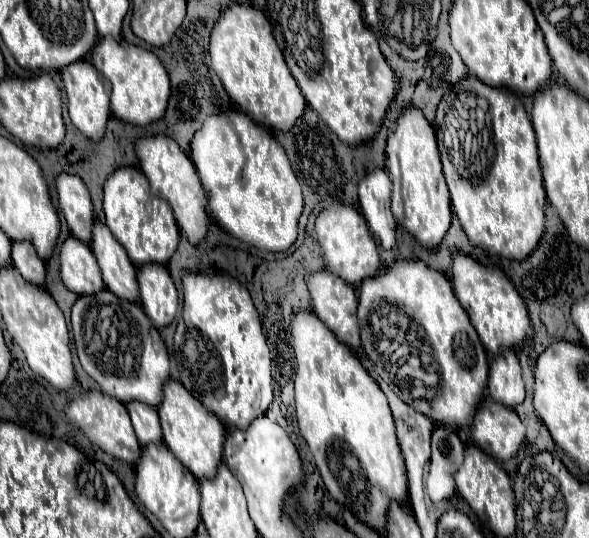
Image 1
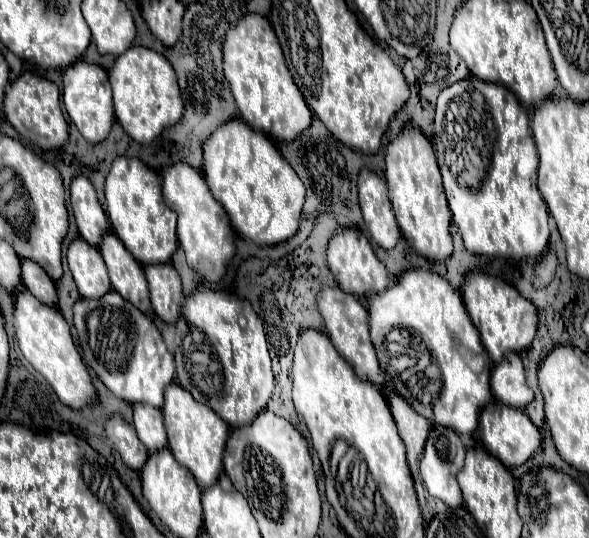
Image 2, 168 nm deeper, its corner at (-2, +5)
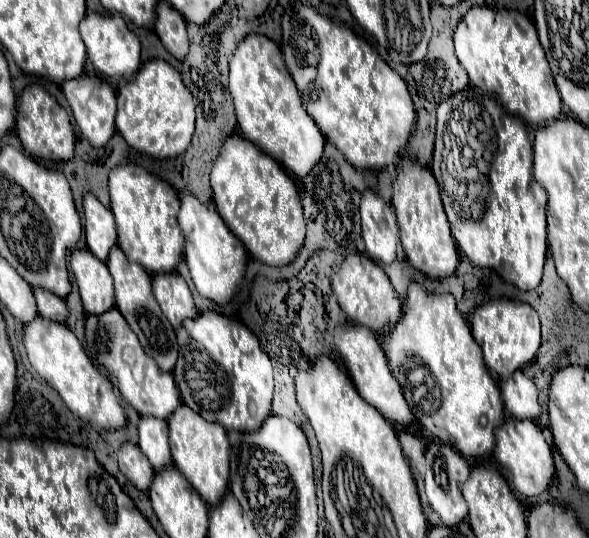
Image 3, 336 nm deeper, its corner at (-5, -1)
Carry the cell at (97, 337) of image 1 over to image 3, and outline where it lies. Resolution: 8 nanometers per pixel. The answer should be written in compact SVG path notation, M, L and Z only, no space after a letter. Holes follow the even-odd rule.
M111 308L99 316L87 316L85 322L85 336L87 348L93 356L93 362L101 366L115 382L125 402L129 402L141 416L155 416L155 418L169 418L181 406L181 396L177 392L177 384L169 372L161 372L145 352L141 352L141 344L125 318L119 314L117 308Z

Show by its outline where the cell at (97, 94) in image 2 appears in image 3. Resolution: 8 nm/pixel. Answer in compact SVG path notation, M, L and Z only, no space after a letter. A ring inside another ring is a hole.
M79 76L75 80L67 80L63 84L63 94L73 110L73 118L81 130L81 134L93 144L93 146L105 146L107 140L115 132L115 112L117 112L117 102L115 102L115 92L113 88L103 82L97 76Z

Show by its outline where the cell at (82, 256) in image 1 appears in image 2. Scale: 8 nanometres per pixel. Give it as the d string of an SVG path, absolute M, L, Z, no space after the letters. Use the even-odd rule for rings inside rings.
M80 236L70 242L68 252L66 252L66 260L68 260L70 272L74 276L80 296L100 298L112 290L104 260L102 260L98 248L90 246Z

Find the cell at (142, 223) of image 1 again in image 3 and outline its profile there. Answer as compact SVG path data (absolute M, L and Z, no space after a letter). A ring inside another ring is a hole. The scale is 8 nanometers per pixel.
M137 164L117 166L109 174L109 192L111 192L111 212L117 220L119 248L125 256L141 264L149 274L173 272L183 258L185 234L179 228L179 194L173 186L149 174Z

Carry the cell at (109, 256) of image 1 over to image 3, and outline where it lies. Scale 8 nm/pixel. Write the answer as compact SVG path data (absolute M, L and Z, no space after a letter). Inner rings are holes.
M113 246L107 258L107 268L113 276L115 282L115 306L117 310L125 316L127 324L133 328L133 332L137 334L143 352L155 360L157 368L161 368L161 372L171 372L173 364L177 362L177 340L175 340L175 330L171 328L171 324L165 320L159 304L153 300L153 292L151 292L151 276L139 266L139 264L131 264L125 254L121 252L119 246Z

